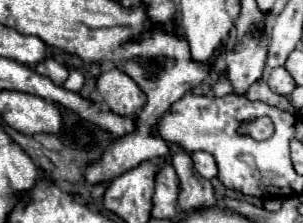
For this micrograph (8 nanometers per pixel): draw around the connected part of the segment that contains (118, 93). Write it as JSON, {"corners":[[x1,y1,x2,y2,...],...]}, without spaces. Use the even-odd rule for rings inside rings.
{"corners":[[113,68,97,78,97,92,103,104,121,116,133,116,145,104,145,96,139,86,121,70]]}

